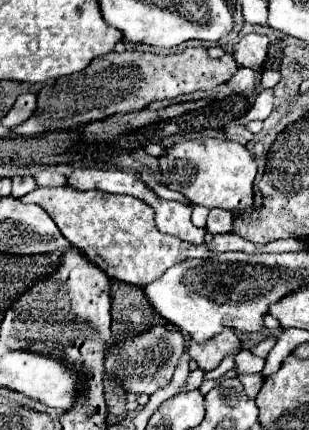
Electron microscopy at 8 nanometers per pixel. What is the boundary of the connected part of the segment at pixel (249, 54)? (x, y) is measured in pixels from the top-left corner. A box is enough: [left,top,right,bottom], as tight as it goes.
[232,33,270,69]

